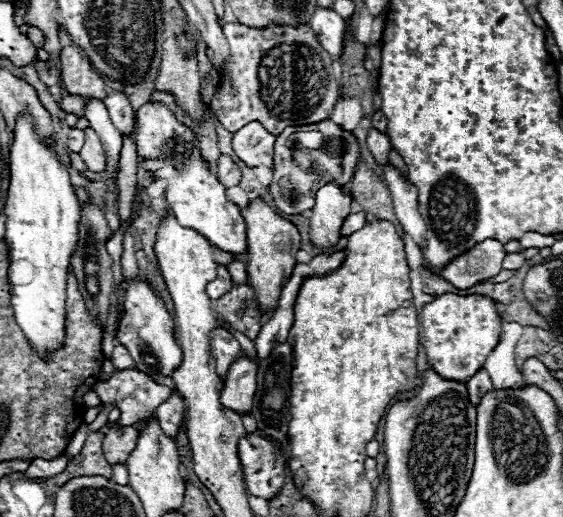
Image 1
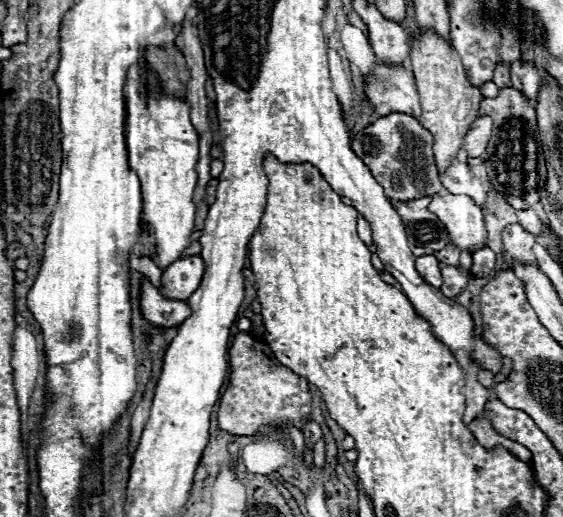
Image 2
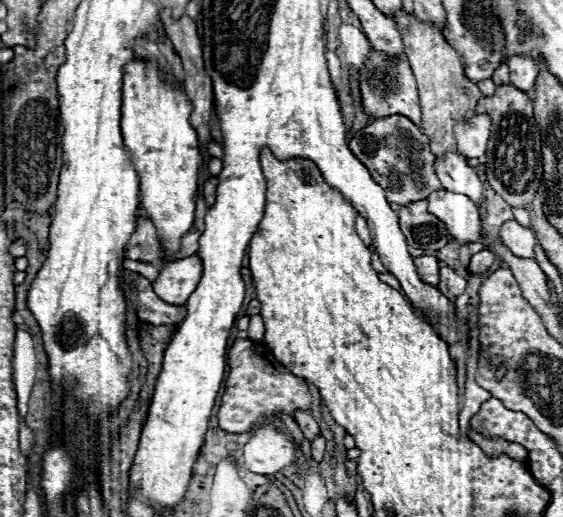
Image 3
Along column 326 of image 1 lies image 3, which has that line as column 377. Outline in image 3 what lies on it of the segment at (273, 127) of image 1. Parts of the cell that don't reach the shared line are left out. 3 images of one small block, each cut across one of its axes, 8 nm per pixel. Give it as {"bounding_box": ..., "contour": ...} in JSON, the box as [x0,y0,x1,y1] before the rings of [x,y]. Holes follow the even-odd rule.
{"bounding_box":[358,52,420,126],"contour":[[[380,52],[370,54],[370,60],[366,64],[366,70],[358,72],[360,78],[360,94],[366,114],[372,118],[386,118],[392,114],[404,114],[414,124],[420,126],[420,106],[418,106],[418,90],[416,80],[410,70],[410,64],[406,60],[392,60]]]}

